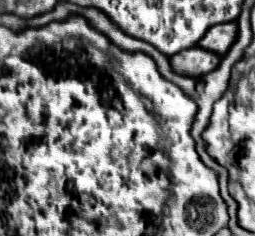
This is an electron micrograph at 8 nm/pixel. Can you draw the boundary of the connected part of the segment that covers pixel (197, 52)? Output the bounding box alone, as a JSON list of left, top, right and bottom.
[170,46,220,76]

